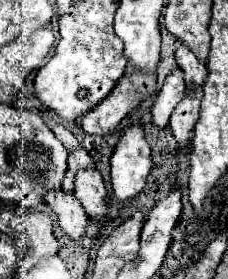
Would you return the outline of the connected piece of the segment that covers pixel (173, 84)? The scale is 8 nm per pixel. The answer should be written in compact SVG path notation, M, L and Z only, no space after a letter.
M180 68L172 70L166 76L164 86L156 94L156 100L154 100L154 106L152 106L152 120L154 120L156 126L164 128L170 122L170 114L176 108L176 104L182 100L184 88L186 88L184 72Z

